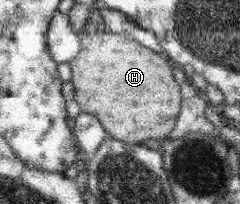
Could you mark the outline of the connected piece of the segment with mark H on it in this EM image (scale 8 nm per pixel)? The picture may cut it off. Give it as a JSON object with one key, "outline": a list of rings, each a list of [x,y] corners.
{"outline":[[[101,32],[101,36],[79,34],[80,49],[68,62],[73,86],[73,101],[79,106],[80,113],[91,114],[103,127],[111,139],[121,143],[141,144],[147,139],[165,139],[173,130],[182,99],[179,85],[172,77],[172,63],[162,53],[153,52],[141,46],[129,35],[122,33]]]}

